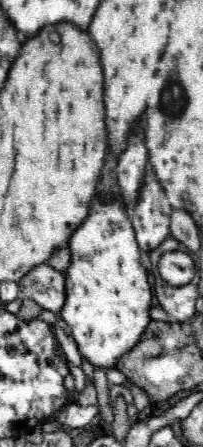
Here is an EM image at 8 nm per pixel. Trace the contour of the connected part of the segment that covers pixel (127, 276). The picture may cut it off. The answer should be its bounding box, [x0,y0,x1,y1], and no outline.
[60,192,153,373]

